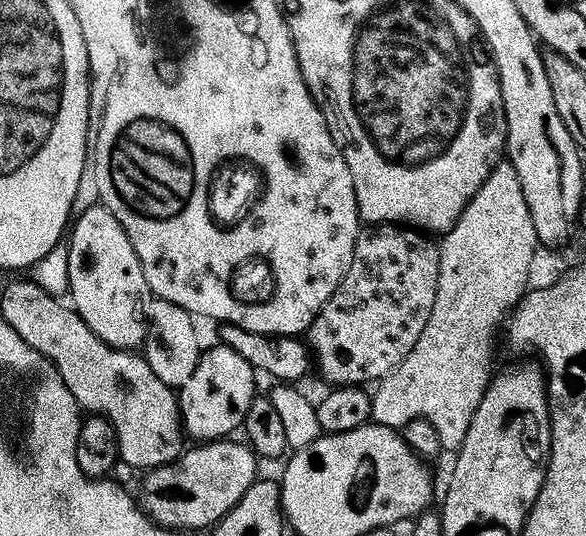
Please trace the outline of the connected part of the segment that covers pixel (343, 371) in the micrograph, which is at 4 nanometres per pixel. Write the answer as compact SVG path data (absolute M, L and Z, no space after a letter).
M374 223L369 227L359 228L358 238L352 251L352 263L348 263L348 271L344 271L344 279L340 279L336 291L332 291L328 303L324 303L324 307L320 307L316 319L304 334L304 341L312 354L316 373L318 369L319 375L327 381L327 386L362 387L367 384L365 381L370 381L369 383L377 382L379 379L385 377L386 374L393 371L406 358L408 351L412 351L412 347L416 347L416 339L420 339L420 331L424 331L424 326L428 323L428 315L432 315L432 307L436 304L436 287L438 286L439 279L440 245L437 240L431 239L425 232L413 227L407 227L401 223Z

